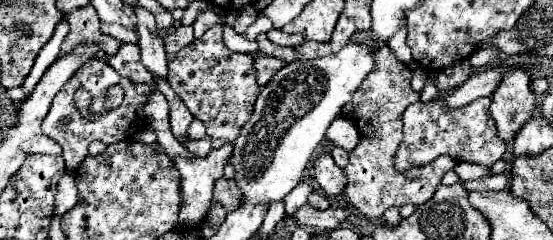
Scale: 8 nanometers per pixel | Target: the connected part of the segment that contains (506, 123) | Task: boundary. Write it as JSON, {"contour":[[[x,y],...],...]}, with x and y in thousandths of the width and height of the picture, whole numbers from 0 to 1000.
{"contour":[[[933,275],[915,300],[908,350],[890,400],[886,475],[897,508],[901,567],[922,608],[933,550],[966,483],[969,400],[958,375],[958,292]]]}

